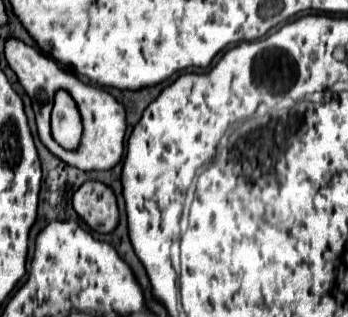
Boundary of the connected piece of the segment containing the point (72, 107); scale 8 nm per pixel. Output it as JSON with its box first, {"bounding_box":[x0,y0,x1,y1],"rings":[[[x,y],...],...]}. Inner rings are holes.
{"bounding_box":[52,90,82,150],"rings":[[[58,90],[52,108],[52,136],[64,146],[74,150],[80,142],[82,122],[72,96],[66,90]]]}

